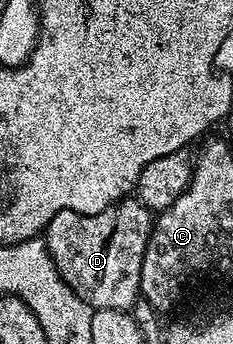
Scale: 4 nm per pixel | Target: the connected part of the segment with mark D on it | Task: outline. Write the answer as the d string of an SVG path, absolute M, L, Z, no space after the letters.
M123 199L109 205L99 213L77 213L76 211L60 211L46 226L44 240L46 250L52 255L64 283L72 287L80 299L90 304L91 309L125 309L133 310L135 301L140 297L142 284L142 264L144 251L150 238L152 228L152 210L137 199Z

